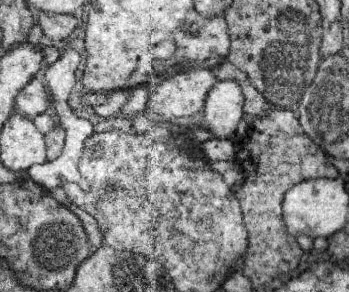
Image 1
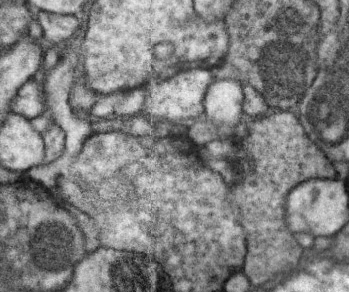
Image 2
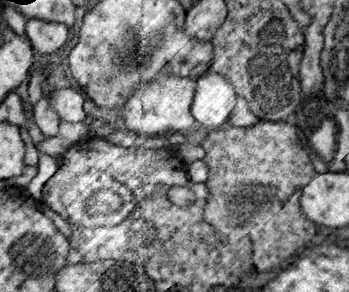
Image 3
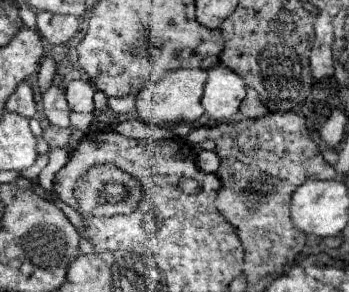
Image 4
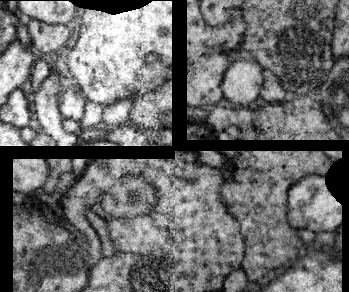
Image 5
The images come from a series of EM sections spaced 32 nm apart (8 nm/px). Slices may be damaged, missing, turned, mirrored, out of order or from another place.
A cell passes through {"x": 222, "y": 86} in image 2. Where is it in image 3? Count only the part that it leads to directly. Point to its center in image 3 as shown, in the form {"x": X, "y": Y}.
{"x": 214, "y": 97}

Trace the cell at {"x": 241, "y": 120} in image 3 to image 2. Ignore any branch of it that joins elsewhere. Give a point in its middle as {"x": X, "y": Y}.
{"x": 254, "y": 106}

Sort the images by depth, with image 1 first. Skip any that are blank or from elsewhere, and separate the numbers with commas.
1, 2, 5, 4, 3

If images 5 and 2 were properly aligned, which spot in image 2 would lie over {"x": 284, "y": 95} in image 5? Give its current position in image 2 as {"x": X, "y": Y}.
{"x": 265, "y": 110}

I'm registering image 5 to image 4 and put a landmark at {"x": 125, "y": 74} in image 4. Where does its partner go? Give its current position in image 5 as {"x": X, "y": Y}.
{"x": 115, "y": 83}

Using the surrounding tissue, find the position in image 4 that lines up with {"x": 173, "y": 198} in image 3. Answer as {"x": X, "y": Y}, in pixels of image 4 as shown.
{"x": 183, "y": 189}

